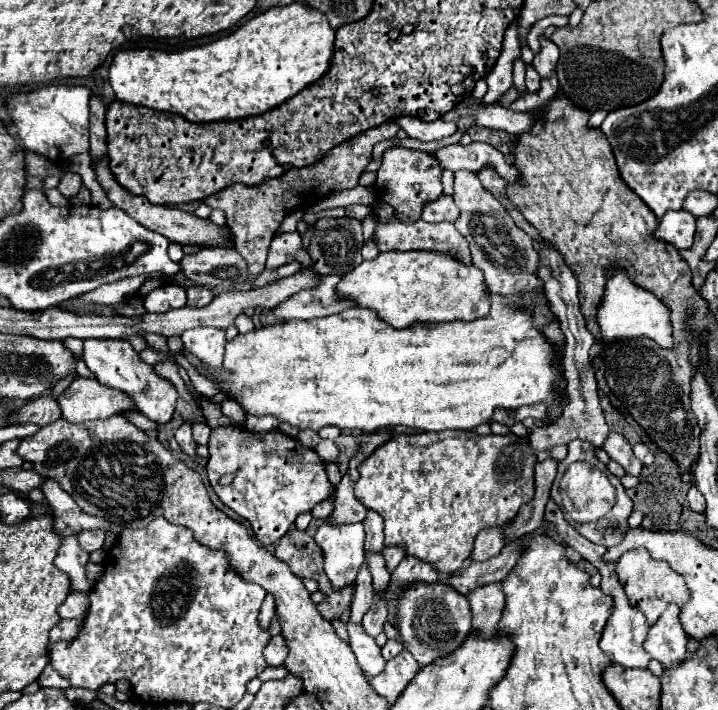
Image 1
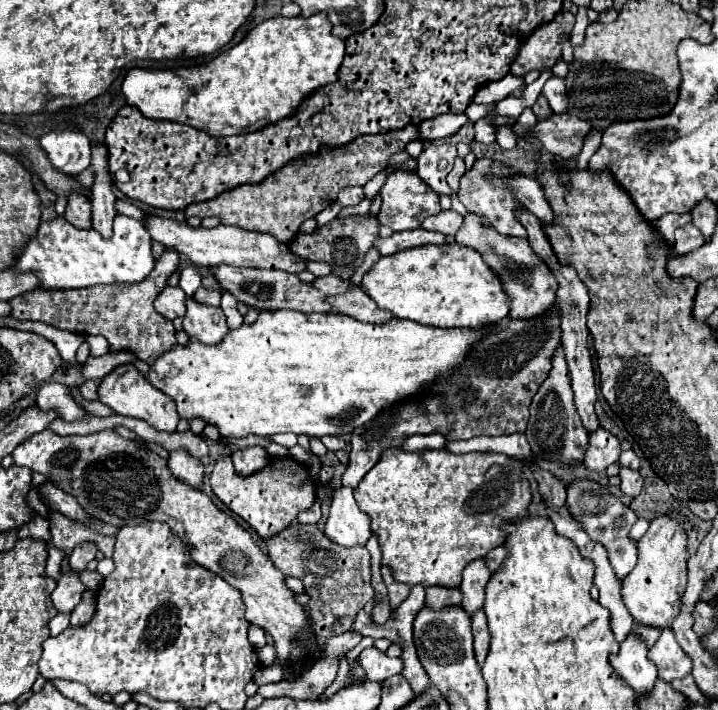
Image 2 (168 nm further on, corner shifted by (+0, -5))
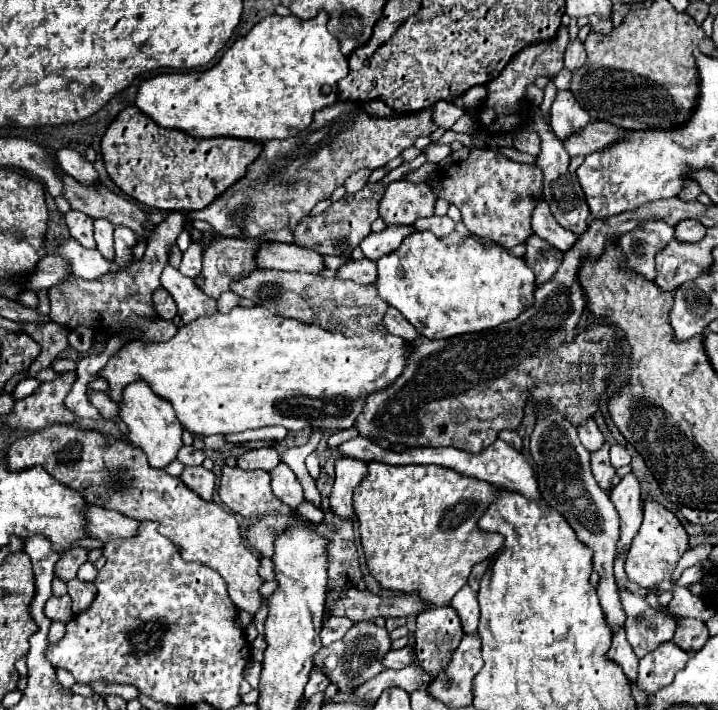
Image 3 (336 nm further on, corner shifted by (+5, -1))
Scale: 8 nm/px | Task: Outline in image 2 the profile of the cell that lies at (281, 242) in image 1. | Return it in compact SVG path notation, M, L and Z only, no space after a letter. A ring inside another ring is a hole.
M308 261L308 271L312 271L316 277L324 277L332 273L332 267L324 261Z

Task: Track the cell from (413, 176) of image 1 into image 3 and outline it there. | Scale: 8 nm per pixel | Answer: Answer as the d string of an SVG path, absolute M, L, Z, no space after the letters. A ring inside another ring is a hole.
M391 181L379 203L379 215L387 225L413 225L419 217L433 215L435 193L425 183Z

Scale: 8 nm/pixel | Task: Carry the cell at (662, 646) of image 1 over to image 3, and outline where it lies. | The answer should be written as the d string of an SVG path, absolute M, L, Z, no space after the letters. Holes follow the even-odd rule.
M673 641L661 643L653 653L645 655L639 661L639 675L637 681L647 693L657 693L659 689L673 683L677 671L685 667L689 653L677 647Z

